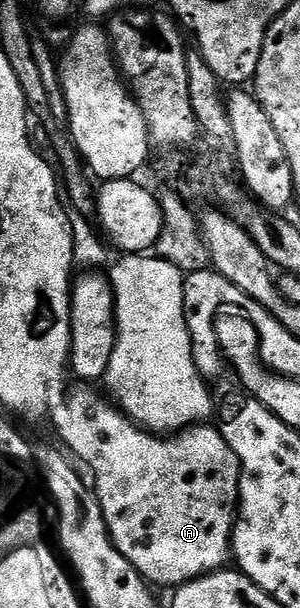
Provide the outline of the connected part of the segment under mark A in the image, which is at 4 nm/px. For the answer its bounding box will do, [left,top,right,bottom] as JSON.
[53,385,241,588]

